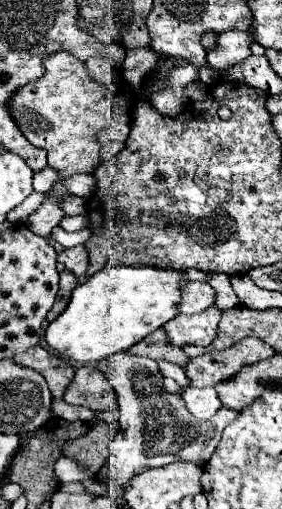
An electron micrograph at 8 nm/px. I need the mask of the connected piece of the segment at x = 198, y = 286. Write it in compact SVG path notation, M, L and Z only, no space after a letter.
M187 280L185 286L181 288L181 302L177 308L183 314L193 314L205 310L211 304L215 304L213 288L199 280Z

